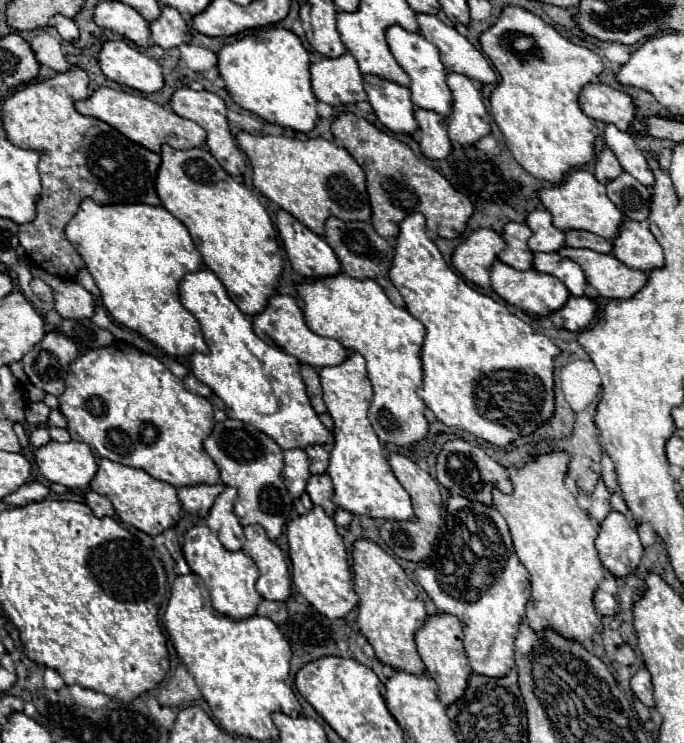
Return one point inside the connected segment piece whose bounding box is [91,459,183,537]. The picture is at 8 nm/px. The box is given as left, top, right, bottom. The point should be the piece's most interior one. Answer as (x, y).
(142, 501)

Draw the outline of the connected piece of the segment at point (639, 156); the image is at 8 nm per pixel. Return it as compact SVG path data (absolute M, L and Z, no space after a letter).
M607 125L603 133L605 147L615 153L625 173L633 175L639 183L651 187L653 185L653 171L645 161L645 151L639 149L629 133L619 131L615 125Z

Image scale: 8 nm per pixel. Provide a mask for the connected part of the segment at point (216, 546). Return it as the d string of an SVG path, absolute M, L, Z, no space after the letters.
M195 525L185 535L183 555L191 571L203 579L215 611L233 619L245 619L255 615L259 603L263 601L263 597L255 589L259 571L245 551L227 551L215 531L211 531L207 525Z

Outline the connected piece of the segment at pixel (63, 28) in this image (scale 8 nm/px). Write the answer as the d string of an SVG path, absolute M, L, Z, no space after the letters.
M55 15L55 17L53 17L53 27L59 31L59 35L61 35L65 41L75 41L75 39L79 37L79 29L77 29L75 21L69 19L69 17Z

